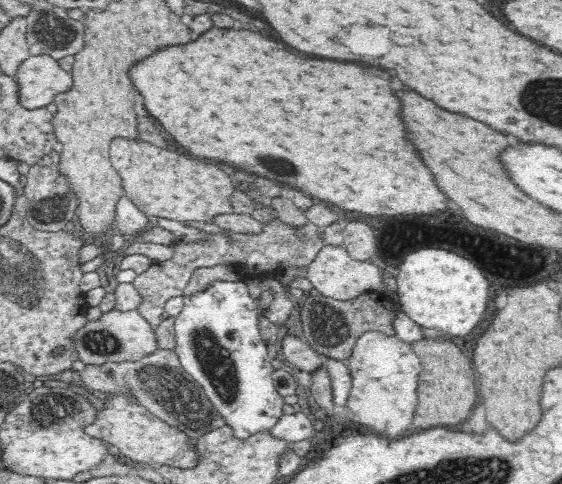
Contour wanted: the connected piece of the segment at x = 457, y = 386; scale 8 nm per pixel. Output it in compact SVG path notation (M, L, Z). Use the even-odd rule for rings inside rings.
M423 338L410 344L423 364L423 371L418 378L419 405L417 407L419 409L413 417L415 427L431 429L439 425L449 425L449 427L459 425L471 415L473 405L477 403L477 387L475 387L475 373L471 361L463 355L463 351L457 345L449 341Z

